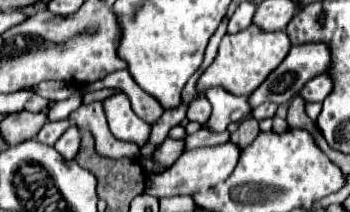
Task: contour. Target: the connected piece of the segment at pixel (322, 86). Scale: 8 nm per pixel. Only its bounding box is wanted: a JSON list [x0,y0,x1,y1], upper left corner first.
[300,74,332,102]

